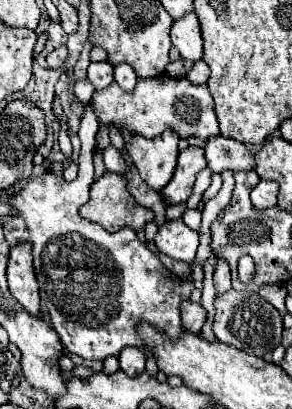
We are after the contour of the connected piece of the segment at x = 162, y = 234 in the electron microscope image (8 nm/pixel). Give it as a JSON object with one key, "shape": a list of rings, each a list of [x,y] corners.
{"shape":[[[181,219],[165,221],[155,235],[155,245],[175,261],[193,263],[199,247],[199,233],[189,229]]]}

